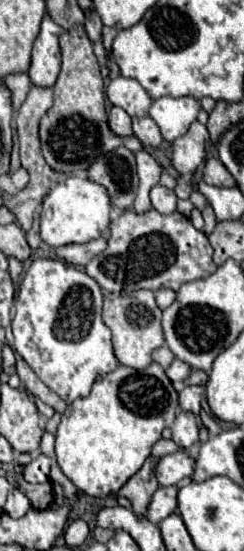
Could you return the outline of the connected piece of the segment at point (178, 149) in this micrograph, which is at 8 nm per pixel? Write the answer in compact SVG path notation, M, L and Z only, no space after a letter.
M195 121L189 131L173 143L173 165L181 173L181 179L175 187L179 199L189 199L191 187L191 173L203 163L209 145L209 131L203 123Z

